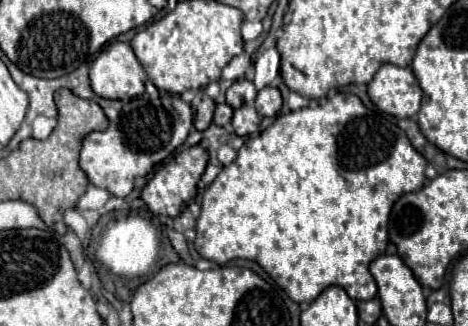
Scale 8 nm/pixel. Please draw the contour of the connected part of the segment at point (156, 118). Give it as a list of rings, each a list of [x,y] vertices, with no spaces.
[[[136,97],[122,107],[120,119],[108,125],[106,131],[94,131],[84,137],[80,151],[80,167],[88,181],[100,189],[110,191],[114,197],[126,197],[136,177],[146,177],[160,161],[170,157],[188,137],[192,129],[192,111],[184,103],[184,111],[178,113],[178,129],[174,131],[174,117],[160,113],[146,97]]]

